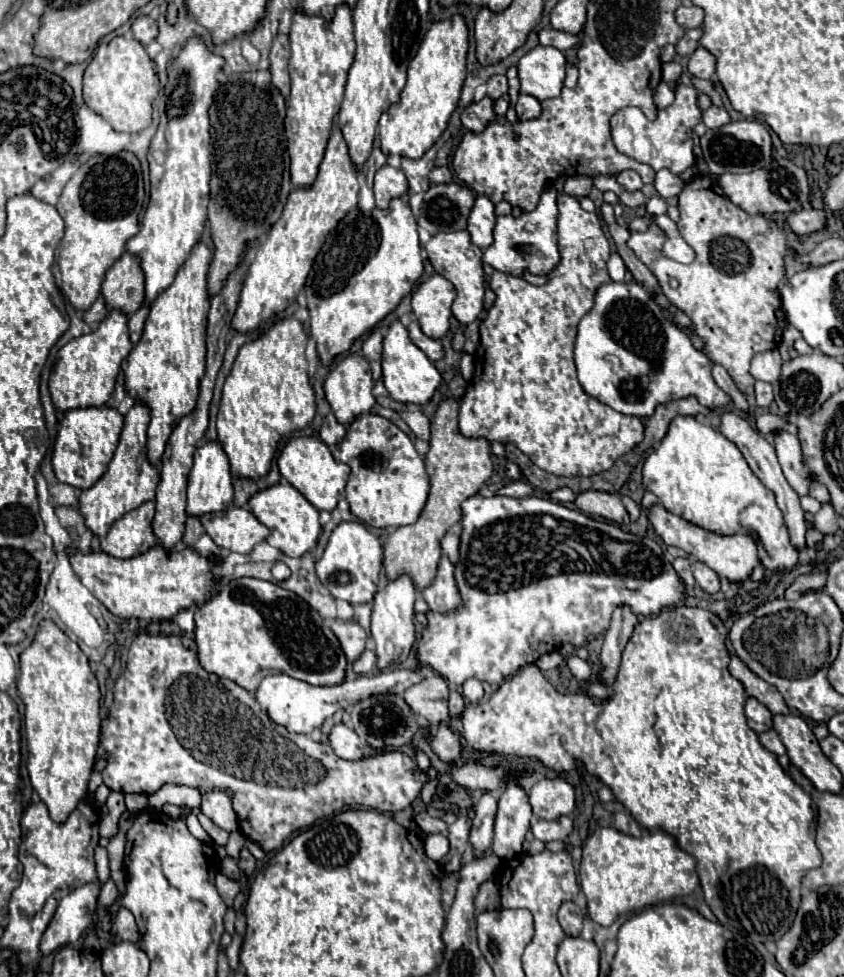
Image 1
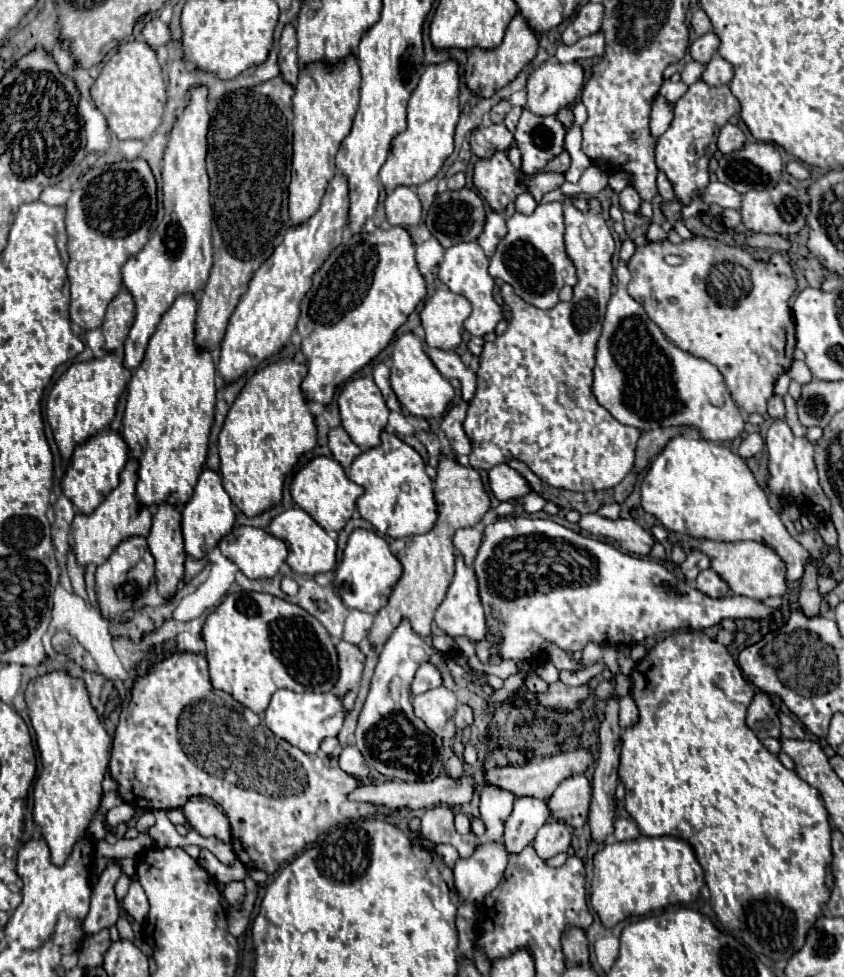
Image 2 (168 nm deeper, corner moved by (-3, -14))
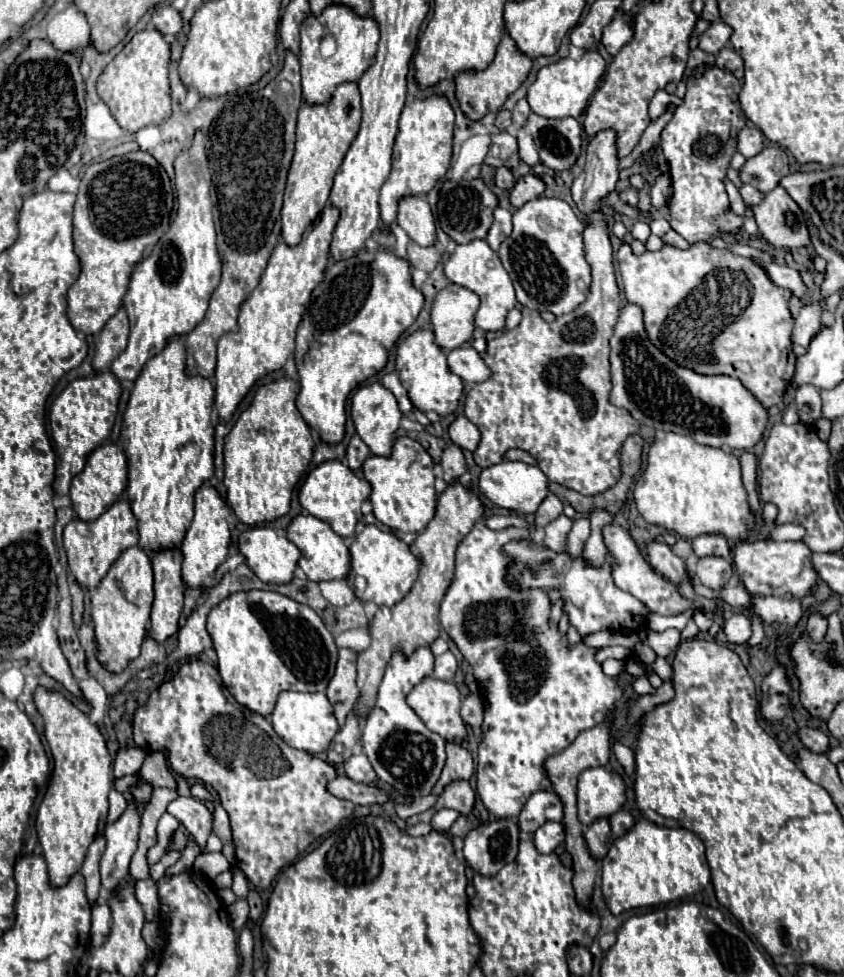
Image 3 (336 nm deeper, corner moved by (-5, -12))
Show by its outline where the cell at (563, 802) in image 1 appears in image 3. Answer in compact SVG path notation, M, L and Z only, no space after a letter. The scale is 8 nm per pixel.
M587 768L579 774L579 822L587 828L597 818L609 818L625 802L623 780L605 768Z

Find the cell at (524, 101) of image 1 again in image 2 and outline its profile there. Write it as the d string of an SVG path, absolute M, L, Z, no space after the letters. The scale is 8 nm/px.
M525 108L515 132L515 144L521 152L523 172L533 174L543 170L549 160L559 156L565 150L565 134L567 128L555 116L535 116Z

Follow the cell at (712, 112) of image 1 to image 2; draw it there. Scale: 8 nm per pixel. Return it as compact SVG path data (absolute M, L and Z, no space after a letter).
M727 124L721 132L719 132L719 138L717 138L717 146L723 154L729 154L729 152L737 152L745 146L747 138L745 138L745 132L739 128L739 126L733 126L733 124Z

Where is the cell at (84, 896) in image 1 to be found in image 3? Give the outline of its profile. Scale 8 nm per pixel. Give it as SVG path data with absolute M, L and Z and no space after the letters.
M133 802L127 804L123 816L105 830L107 850L101 858L101 886L107 892L115 890L115 886L119 886L119 882L123 882L123 878L127 876L129 860L137 850L139 826L141 820L137 814L137 802Z

